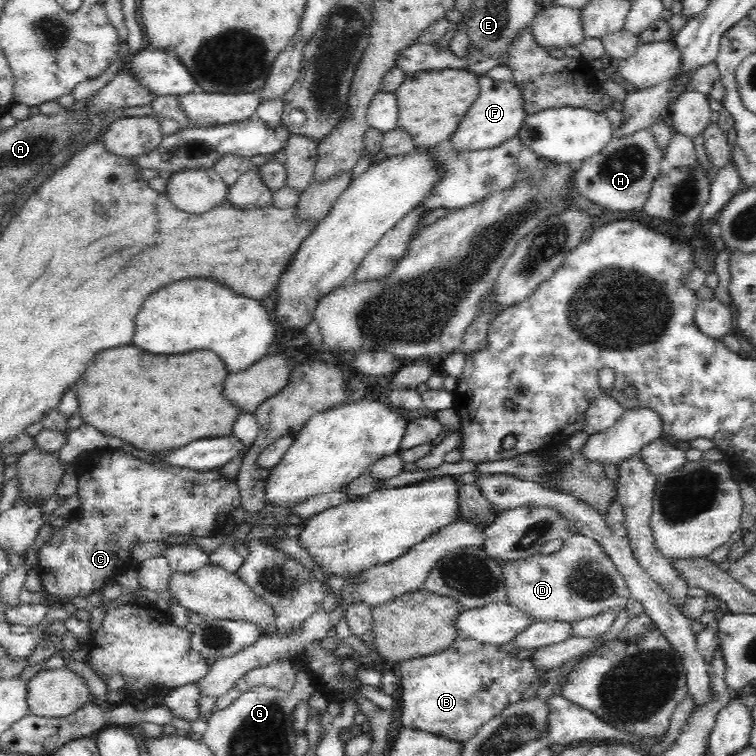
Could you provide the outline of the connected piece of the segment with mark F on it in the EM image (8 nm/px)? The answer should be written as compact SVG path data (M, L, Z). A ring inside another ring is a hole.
M487 75L477 77L480 87L478 98L448 139L451 149L457 153L484 148L494 148L514 138L527 118L521 89L514 81L496 81Z

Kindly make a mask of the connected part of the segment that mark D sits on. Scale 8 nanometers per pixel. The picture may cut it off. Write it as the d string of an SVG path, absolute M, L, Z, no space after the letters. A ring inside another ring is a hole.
M580 533L564 541L561 550L550 556L542 556L540 561L527 557L519 562L521 570L506 567L501 570L505 578L506 601L508 605L522 610L522 613L533 616L534 621L559 620L573 623L607 611L622 611L631 599L627 582L600 543Z

